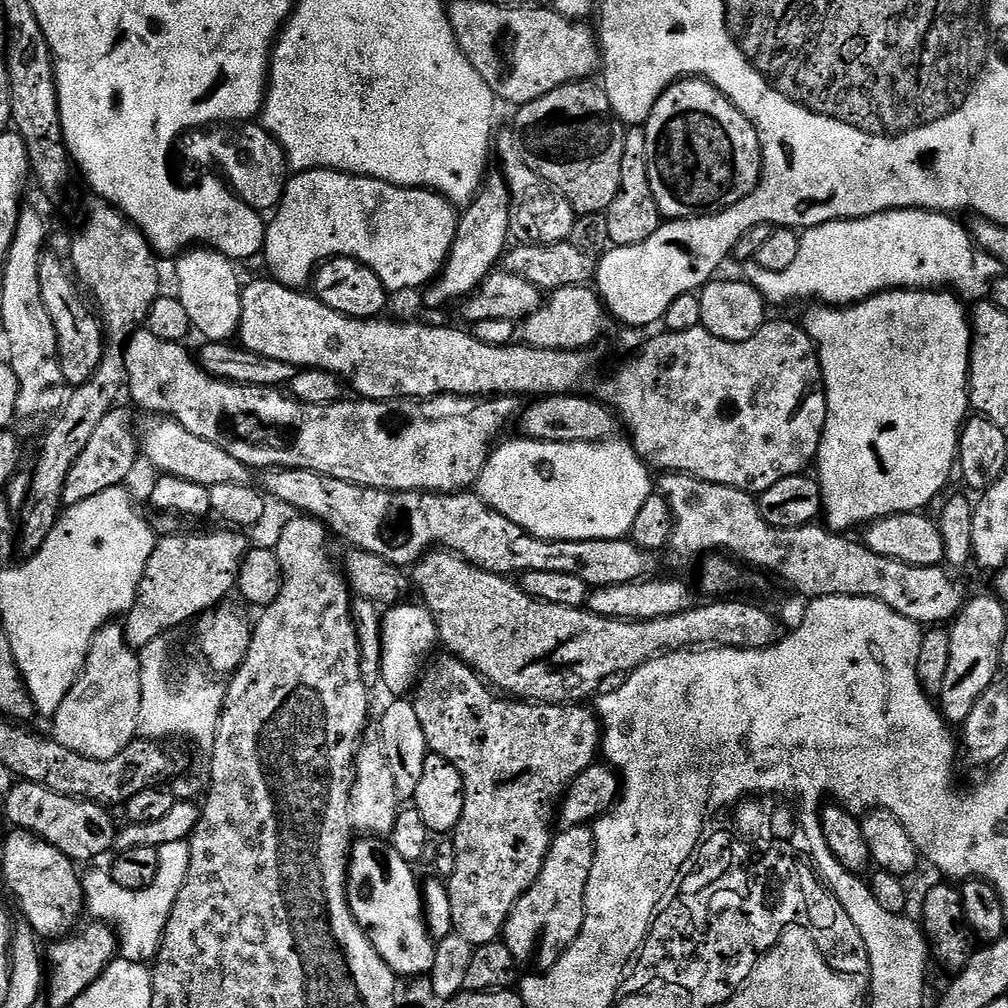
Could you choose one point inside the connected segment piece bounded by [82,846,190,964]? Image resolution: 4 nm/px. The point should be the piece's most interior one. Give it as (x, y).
(140, 917)

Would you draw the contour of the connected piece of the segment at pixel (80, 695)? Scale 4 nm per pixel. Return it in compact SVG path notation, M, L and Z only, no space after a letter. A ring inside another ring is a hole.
M109 622L97 632L89 647L83 672L66 694L56 714L51 717L51 735L66 750L74 750L74 754L82 754L95 760L109 760L122 754L126 746L137 739L140 730L140 711L142 710L142 678L140 677L140 657L137 649L128 644L125 629L119 623Z

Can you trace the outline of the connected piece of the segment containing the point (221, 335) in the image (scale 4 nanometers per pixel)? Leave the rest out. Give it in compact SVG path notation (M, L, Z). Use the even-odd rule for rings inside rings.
M198 246L187 249L177 260L176 280L178 289L176 295L189 315L193 329L200 332L205 341L209 343L225 343L233 339L240 329L241 322L241 294L243 292L242 280L239 280L235 270L235 263L227 256L222 255L214 248Z

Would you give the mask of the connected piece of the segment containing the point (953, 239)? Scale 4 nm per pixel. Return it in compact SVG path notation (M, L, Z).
M892 208L888 212L879 212L878 214L874 214L873 216L863 216L862 218L858 218L857 220L831 220L831 222L829 224L820 224L816 228L809 228L809 229L807 229L807 231L805 231L803 233L803 235L801 235L800 245L798 246L798 255L795 256L794 262L786 270L762 270L762 266L758 266L757 264L755 264L755 262L752 262L752 263L749 263L747 265L747 267L745 267L748 269L746 269L745 272L742 272L742 276L743 276L743 279L747 280L748 283L755 286L756 289L759 290L760 293L763 294L765 301L767 301L767 303L769 305L772 305L772 304L792 304L795 302L795 300L808 300L808 301L804 301L804 302L812 302L812 301L815 301L812 299L814 299L815 296L817 296L817 298L820 299L817 301L819 301L819 303L821 305L824 305L824 306L847 306L850 304L859 304L860 301L868 300L869 297L876 296L879 294L879 292L890 292L890 291L892 291L893 288L911 288L913 290L951 290L951 291L955 292L956 295L959 296L960 299L965 301L965 302L979 302L979 301L985 299L985 297L987 297L989 295L989 287L990 287L992 281L998 279L1002 275L1002 265L998 262L998 258L994 258L994 254L990 254L989 252L987 252L986 249L983 248L983 246L980 245L978 243L978 241L976 239L974 239L974 237L972 237L971 231L969 231L969 229L967 227L965 227L965 225L963 228L963 226L960 225L959 222L956 220L959 220L959 219L953 218L951 215L949 215L949 213L946 213L946 212L927 212L924 208Z

